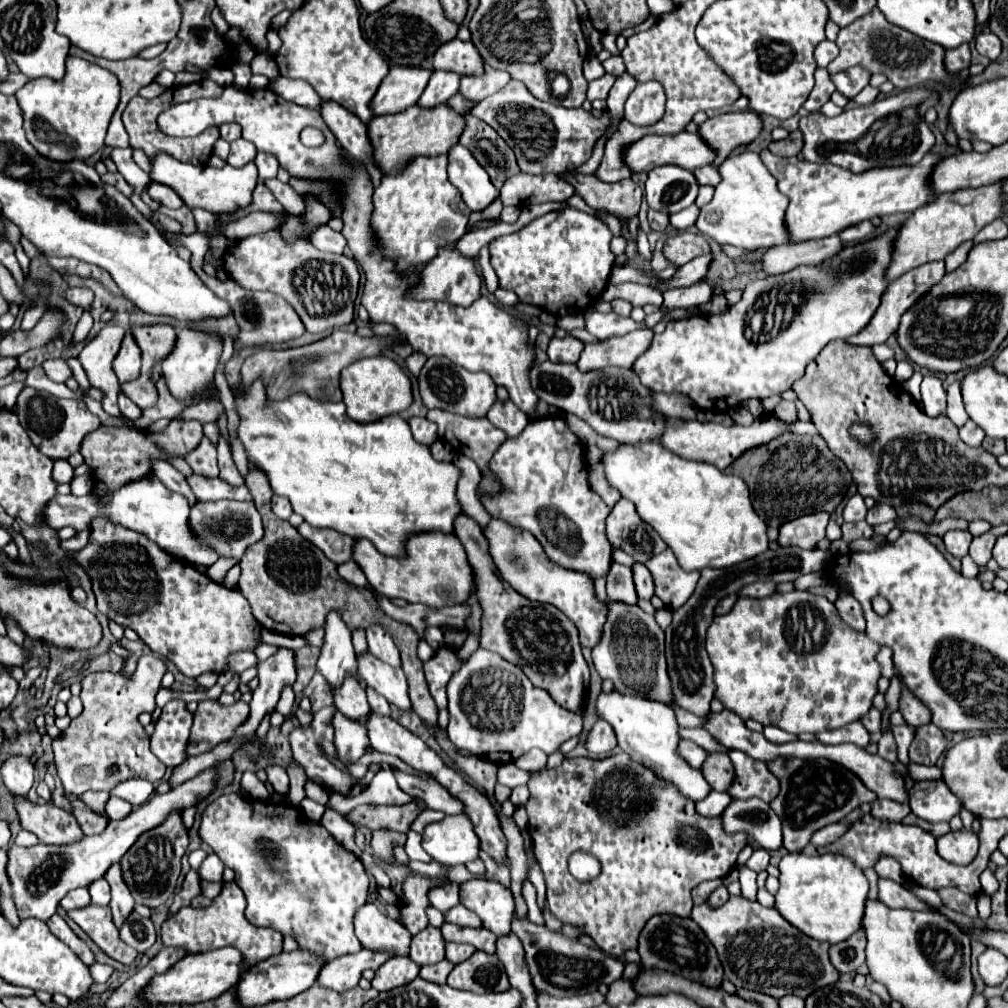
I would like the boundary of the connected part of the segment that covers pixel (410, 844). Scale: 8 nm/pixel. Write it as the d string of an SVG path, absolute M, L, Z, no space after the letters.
M409 832L409 838L407 838L407 854L409 854L411 860L431 862L431 856L427 856L427 852L423 852L419 838L421 838L421 836L417 836L417 832Z

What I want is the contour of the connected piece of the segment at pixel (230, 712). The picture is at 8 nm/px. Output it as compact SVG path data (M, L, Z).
M201 700L195 710L191 738L187 740L187 756L197 756L213 750L219 742L231 738L233 730L245 722L249 704L235 702L223 706L217 700Z

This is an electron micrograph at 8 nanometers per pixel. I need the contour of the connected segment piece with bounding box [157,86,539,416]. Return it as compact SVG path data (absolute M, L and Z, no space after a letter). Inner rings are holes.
M227 86L219 98L197 98L197 100L191 100L191 102L175 104L175 106L167 108L165 112L161 112L159 118L157 118L159 130L163 134L181 136L181 138L197 136L205 128L221 126L225 122L237 122L243 128L243 138L253 142L257 146L257 150L273 154L279 160L279 164L291 176L313 180L313 182L329 182L331 180L335 184L337 200L339 200L339 204L343 208L343 214L341 214L343 230L341 230L341 234L347 238L347 246L349 246L353 258L359 262L359 266L361 266L361 270L365 274L365 286L363 286L361 304L367 308L369 318L373 322L389 322L389 324L393 324L395 328L399 328L407 336L407 342L415 350L423 352L427 358L431 358L431 356L435 356L435 358L445 356L445 358L449 358L457 366L463 366L469 372L487 372L495 380L495 384L507 388L511 402L519 410L523 410L527 416L531 416L535 412L535 406L537 406L539 398L531 390L531 382L529 382L529 372L531 372L531 366L535 364L535 346L529 344L529 334L527 334L529 326L527 326L527 322L521 316L509 314L509 312L501 310L499 306L491 304L485 296L475 300L469 308L459 308L459 306L453 306L453 304L447 304L447 302L435 302L435 300L413 300L413 298L407 298L407 290L411 290L411 288L415 288L415 284L419 284L421 274L417 272L415 266L409 266L407 270L395 270L395 262L391 262L391 260L383 258L383 254L379 254L379 248L377 248L377 242L375 242L375 234L371 234L371 210L373 210L371 194L373 194L373 182L371 182L369 174L363 168L355 166L353 162L349 162L343 156L343 150L337 146L337 138L327 128L327 124L325 124L325 120L321 118L319 112L313 112L309 108L303 108L303 106L297 106L293 102L287 102L285 98L277 96L269 88L265 88L265 90L253 90L253 88L241 90L237 86ZM307 126L319 128L325 134L325 144L323 146L307 148L307 146L301 144L299 134Z

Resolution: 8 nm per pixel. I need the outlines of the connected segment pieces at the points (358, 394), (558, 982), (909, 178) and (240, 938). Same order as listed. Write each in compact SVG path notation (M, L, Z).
M371 356L353 362L341 372L339 386L347 406L347 416L355 422L375 422L379 418L399 414L411 404L411 382L403 368L387 356Z
M513 920L513 934L525 948L529 972L537 990L557 998L571 998L577 994L593 992L599 984L611 984L621 978L625 964L619 958L607 956L597 948L589 948L575 938L567 938L561 932L549 932L545 926L535 926L529 920Z
M767 148L761 152L761 160L777 178L779 190L791 200L787 210L787 230L793 242L803 242L811 238L833 236L857 222L871 220L875 216L897 212L905 214L925 206L937 196L931 186L931 174L943 156L929 152L917 166L883 166L865 170L861 174L853 174L851 170L833 164L813 164L799 158L773 156Z
M225 882L223 892L213 900L213 904L209 908L187 906L187 908L181 908L177 914L173 914L161 926L161 940L165 946L181 946L189 954L207 952L207 950L215 950L215 948L223 948L223 946L233 946L233 948L241 950L247 966L255 966L257 962L279 954L281 942L283 942L285 952L291 952L293 948L299 946L295 942L295 938L291 938L291 936L285 936L285 940L283 940L283 936L277 930L253 926L245 918L245 896L235 882Z

